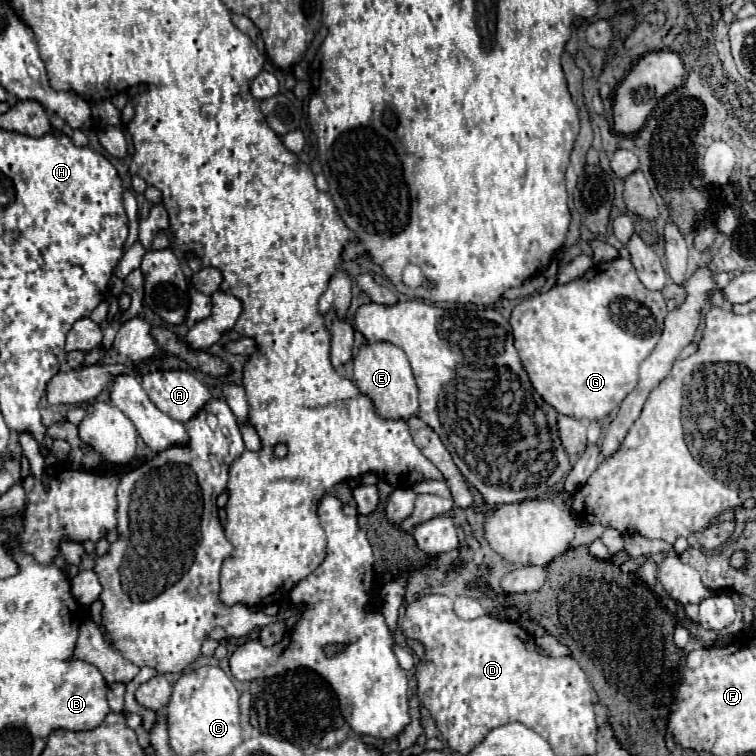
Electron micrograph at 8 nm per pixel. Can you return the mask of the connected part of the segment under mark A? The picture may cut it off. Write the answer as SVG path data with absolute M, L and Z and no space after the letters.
M152 370L142 382L148 398L178 422L188 422L212 398L210 390L190 372Z

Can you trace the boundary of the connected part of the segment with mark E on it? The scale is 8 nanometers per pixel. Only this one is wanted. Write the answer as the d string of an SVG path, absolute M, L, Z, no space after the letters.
M388 342L364 344L354 358L354 382L358 390L374 402L374 410L386 420L410 420L418 414L418 386L414 382L406 354Z

